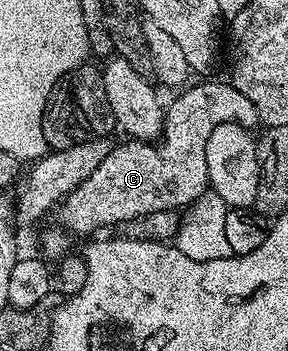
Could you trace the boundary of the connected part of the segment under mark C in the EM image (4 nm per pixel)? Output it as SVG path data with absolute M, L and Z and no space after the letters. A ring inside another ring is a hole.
M214 79L201 80L201 85L189 84L180 91L185 93L180 93L172 102L167 102L164 110L164 131L155 143L124 139L121 145L113 144L109 148L106 159L102 159L102 163L98 163L98 167L90 171L88 178L73 193L69 193L63 201L59 202L60 221L69 234L92 233L103 225L132 221L135 217L146 216L147 213L168 213L171 209L183 211L194 204L203 193L209 192L206 143L214 127L231 121L235 121L237 125L252 127L252 124L257 124L258 121L254 103L250 103L250 99L242 95L242 91L235 89L227 80L212 80Z

